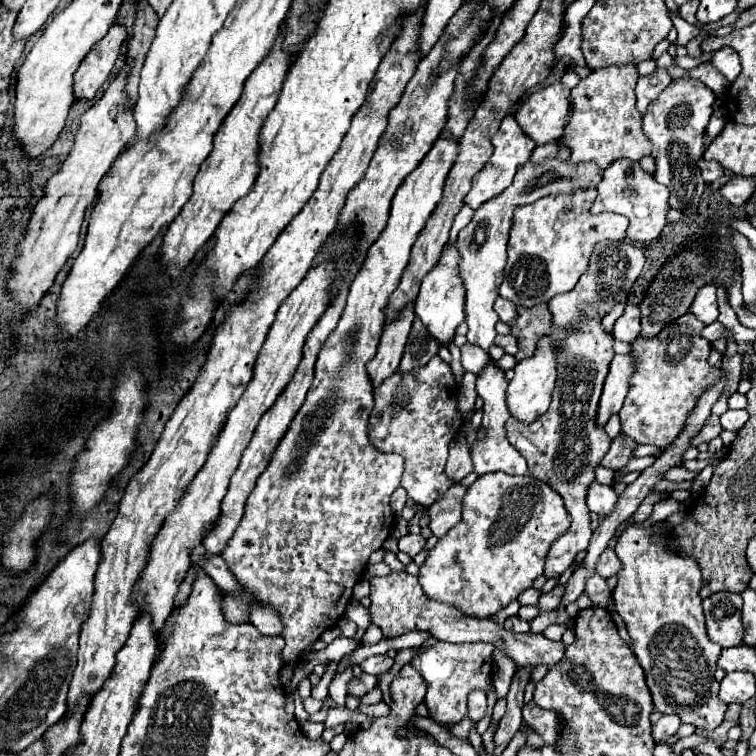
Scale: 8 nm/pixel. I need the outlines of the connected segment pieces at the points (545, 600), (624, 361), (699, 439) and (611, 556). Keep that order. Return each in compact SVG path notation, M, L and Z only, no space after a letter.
M556 585L552 591L544 593L538 601L538 607L540 611L550 611L550 609L556 609L564 597L564 591L566 591L566 585Z
M632 353L616 355L612 359L608 377L604 381L604 391L600 397L598 417L596 417L596 421L600 425L604 425L610 419L610 415L618 413L622 409L626 391L630 387L630 375L634 375L634 365L636 365L636 359Z
M712 414L708 417L708 421L704 423L704 427L700 429L700 433L692 439L692 445L700 445L704 441L712 441L714 437L720 435L720 431L722 431L720 419L718 416Z
M606 549L606 551L600 555L600 559L598 559L596 571L598 571L598 575L602 575L604 579L608 579L608 577L618 575L618 571L622 569L620 565L622 565L622 563L620 563L620 559L616 557L616 553L614 553L612 549Z

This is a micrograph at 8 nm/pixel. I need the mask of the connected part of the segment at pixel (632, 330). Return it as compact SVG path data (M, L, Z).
M626 303L624 315L614 323L612 335L614 335L614 339L632 343L638 337L638 333L640 333L640 311L636 305Z

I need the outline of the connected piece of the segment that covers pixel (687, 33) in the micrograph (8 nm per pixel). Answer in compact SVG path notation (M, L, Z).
M670 11L670 18L677 31L676 44L685 46L690 40L695 38L699 32L698 27L684 21L680 16Z

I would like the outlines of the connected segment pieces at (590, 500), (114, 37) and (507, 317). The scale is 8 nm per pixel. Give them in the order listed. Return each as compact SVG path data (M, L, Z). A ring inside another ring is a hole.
M594 481L590 485L588 497L586 497L586 503L588 503L590 511L598 513L600 517L608 517L614 511L616 501L618 501L618 497L616 497L616 493L610 485L600 485L598 481Z
M114 23L110 31L96 43L74 75L74 95L76 99L94 99L96 91L110 79L114 63L120 55L122 43L128 39L126 27Z
M502 297L496 301L494 309L496 309L496 313L500 315L500 321L504 321L504 323L512 323L512 321L518 317L516 305L510 303L510 301L506 301L506 299L502 299Z

